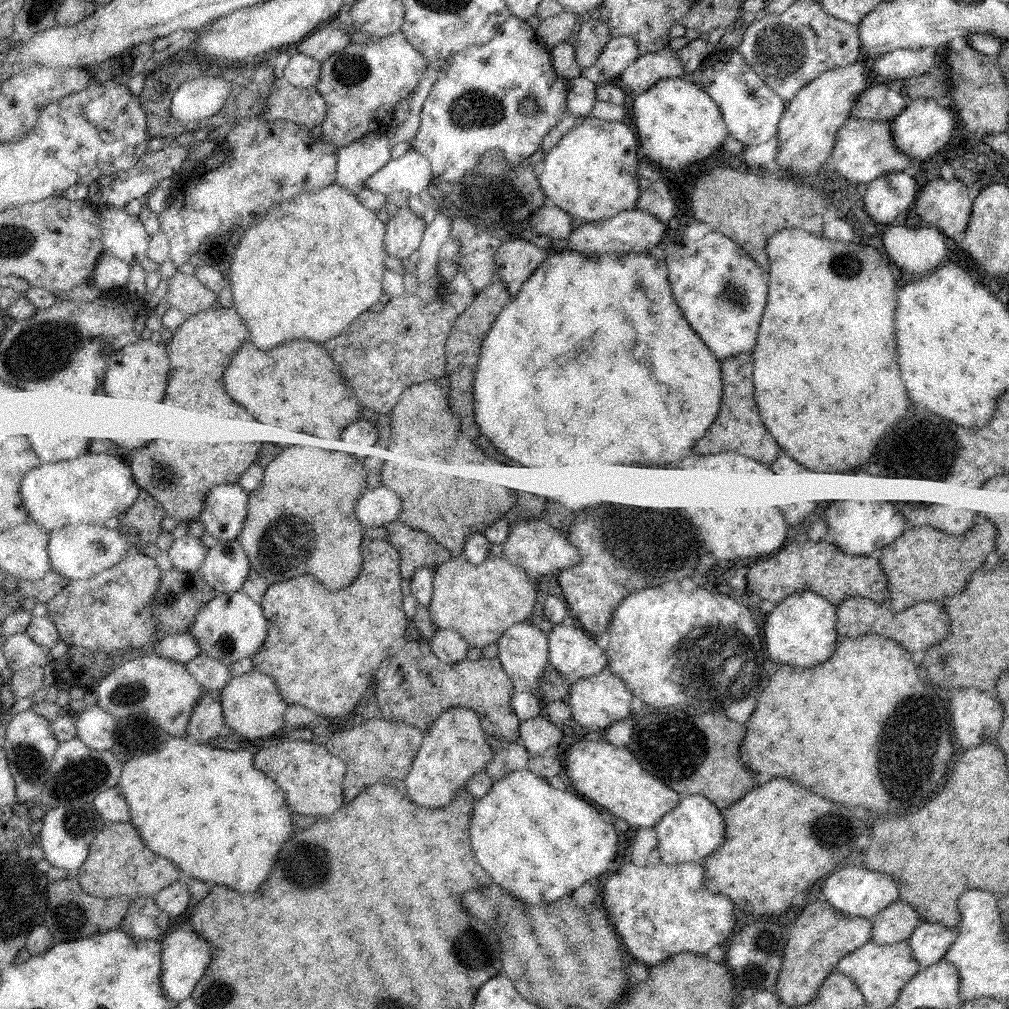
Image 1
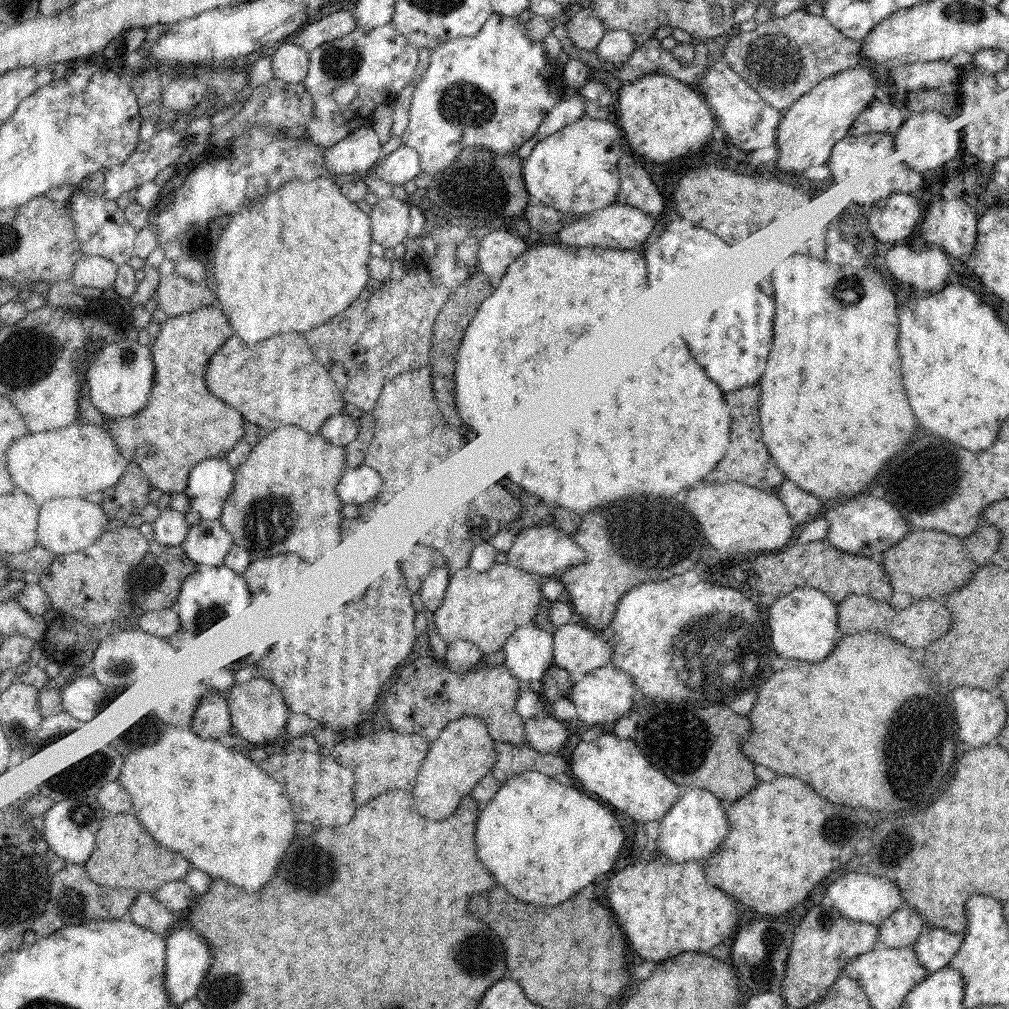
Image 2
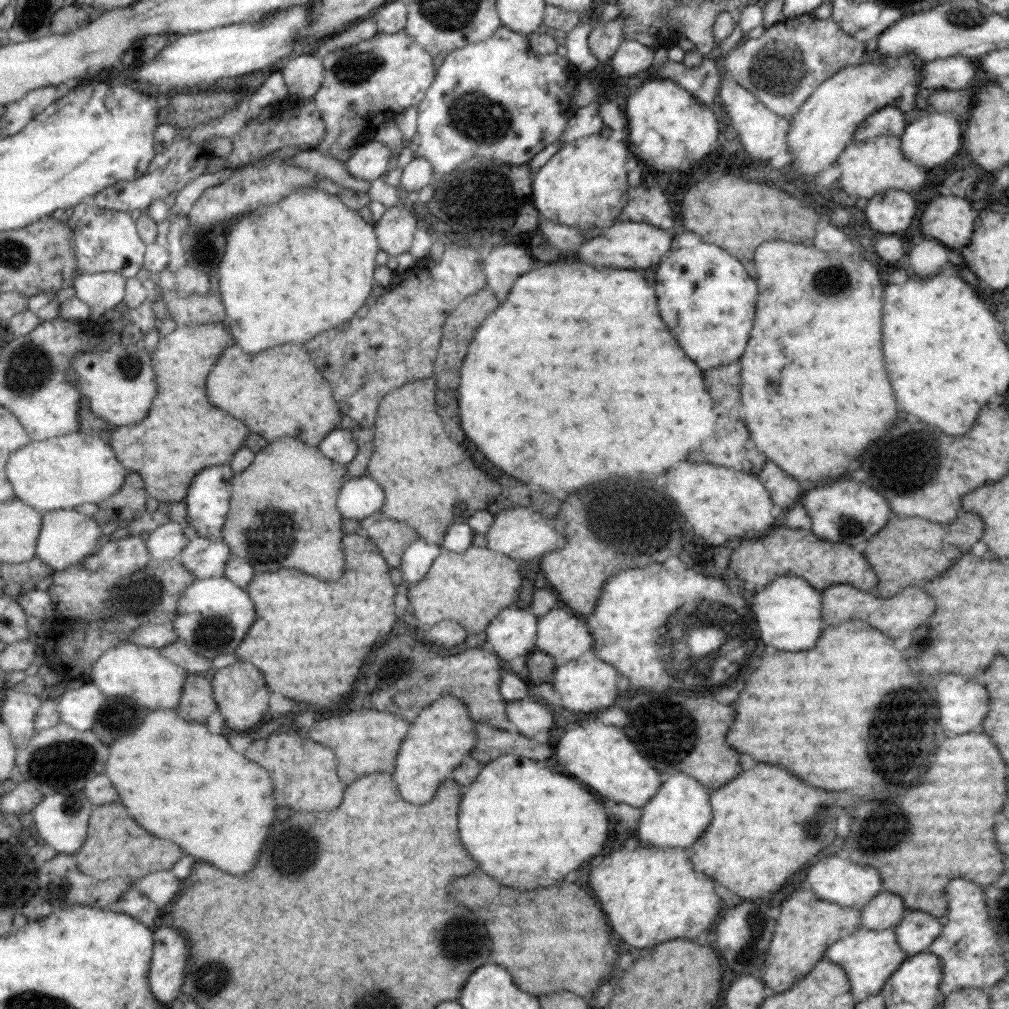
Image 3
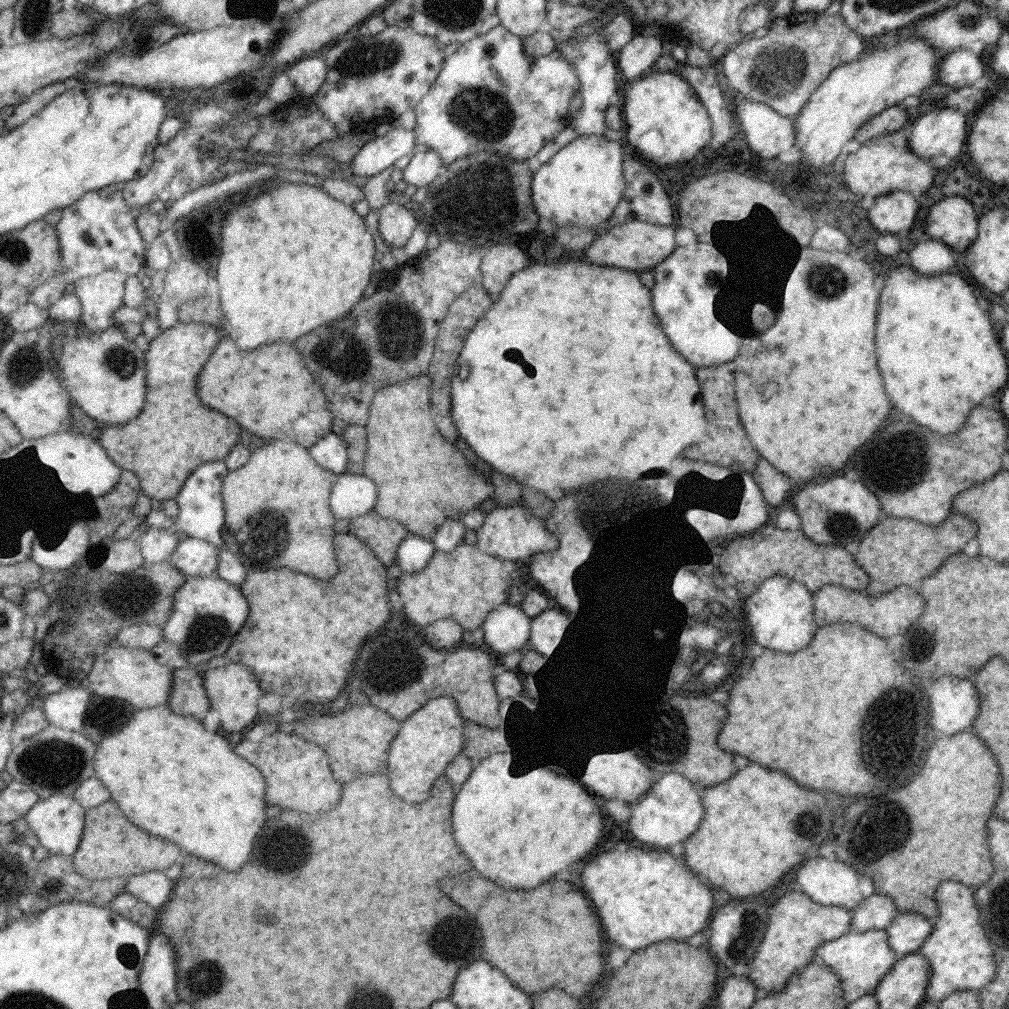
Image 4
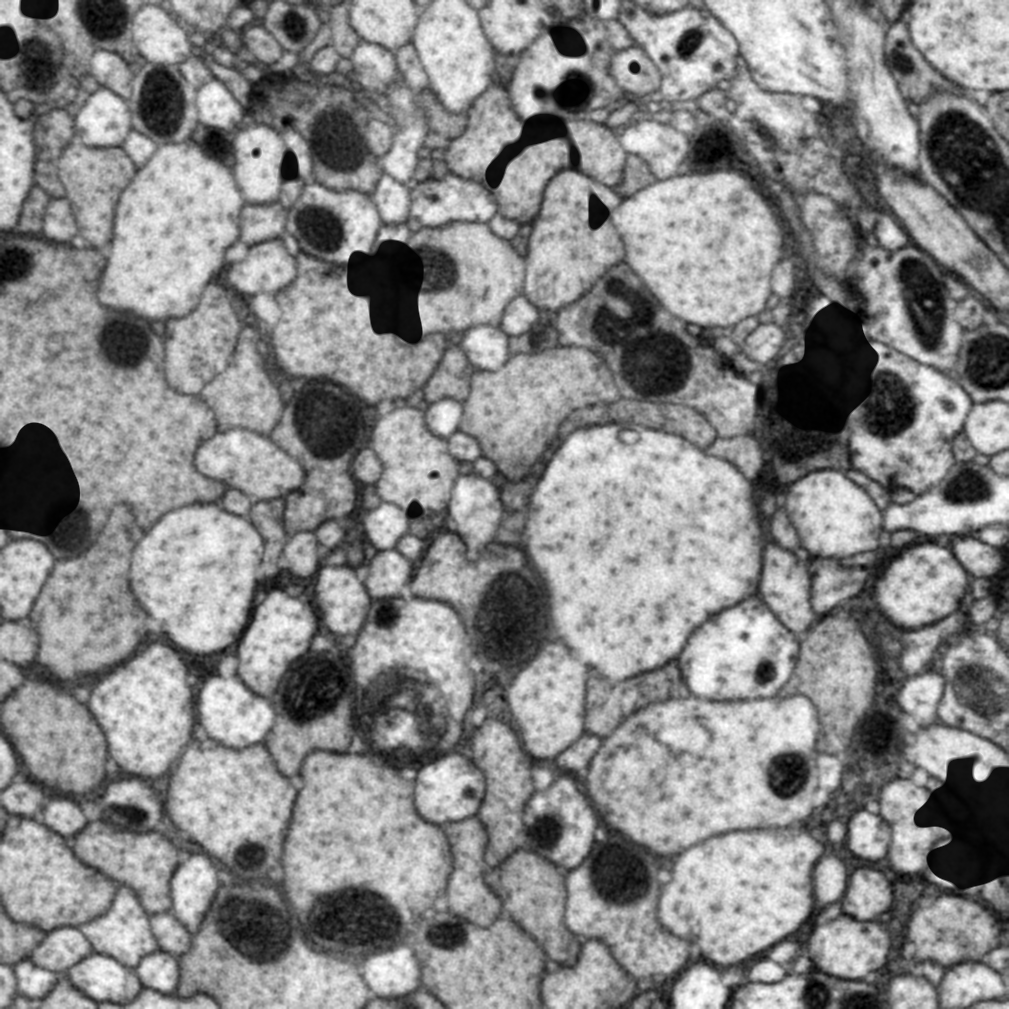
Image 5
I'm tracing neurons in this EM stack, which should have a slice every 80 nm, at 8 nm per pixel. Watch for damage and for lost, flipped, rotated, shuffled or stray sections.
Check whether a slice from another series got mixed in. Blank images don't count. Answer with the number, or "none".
none

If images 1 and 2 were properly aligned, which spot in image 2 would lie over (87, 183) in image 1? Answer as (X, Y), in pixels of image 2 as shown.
(74, 178)

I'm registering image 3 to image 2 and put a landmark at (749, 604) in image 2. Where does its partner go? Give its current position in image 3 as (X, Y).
(741, 593)

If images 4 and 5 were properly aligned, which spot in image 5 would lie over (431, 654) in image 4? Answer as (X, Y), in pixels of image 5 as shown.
(344, 461)

